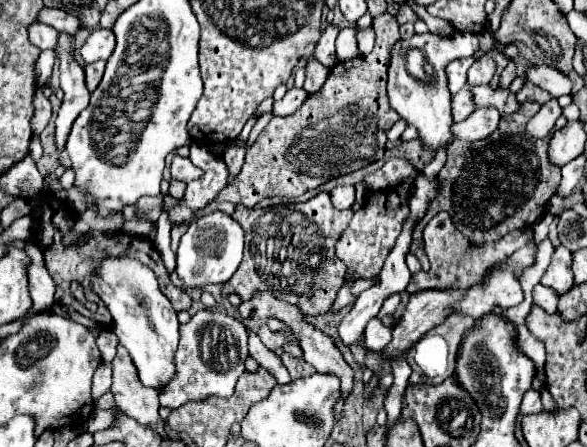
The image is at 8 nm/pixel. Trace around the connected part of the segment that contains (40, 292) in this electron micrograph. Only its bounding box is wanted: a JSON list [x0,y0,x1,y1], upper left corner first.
[25,243,53,313]

